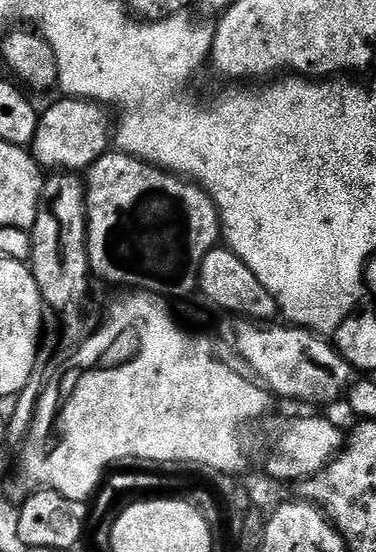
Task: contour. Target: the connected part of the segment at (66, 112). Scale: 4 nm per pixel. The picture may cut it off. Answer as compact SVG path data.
M62 96L60 100L43 109L37 118L37 130L31 146L33 158L45 171L88 171L102 155L110 152L110 114L95 101L82 101L80 97L66 96Z

